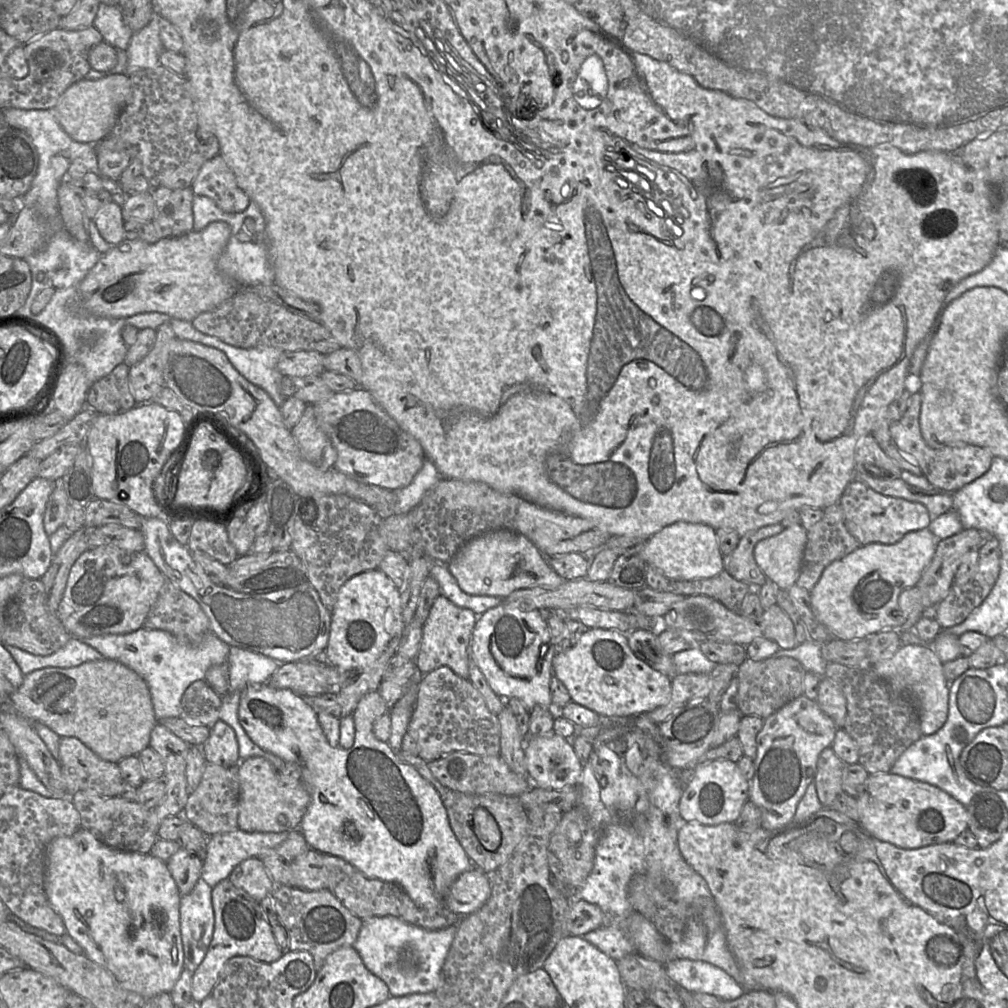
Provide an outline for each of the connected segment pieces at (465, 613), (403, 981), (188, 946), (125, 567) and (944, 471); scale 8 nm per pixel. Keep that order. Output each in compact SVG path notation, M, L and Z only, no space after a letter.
M440 594L433 602L429 615L422 627L422 639L414 659L417 669L427 674L439 667L450 668L463 679L469 678L469 646L478 615L472 610L461 608Z
M394 916L372 917L363 920L353 948L366 968L385 982L390 996L424 994L437 988L454 935L455 926L427 930Z
M199 879L193 890L180 899L180 933L184 969L194 973L203 961L213 937L212 887Z
M114 546L89 548L71 568L58 617L73 637L126 634L143 627L161 588L167 582L144 551L127 551Z
M907 393L907 409L900 419L889 423L889 431L893 444L916 459L922 474L936 489L944 492L958 491L990 469L994 456L982 447L965 445L932 448L921 434L919 414L919 394Z

